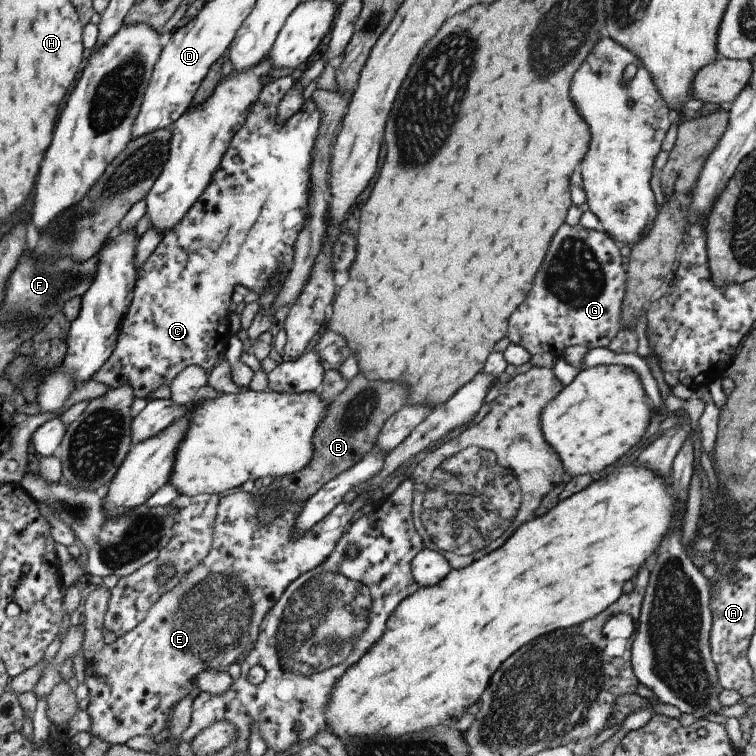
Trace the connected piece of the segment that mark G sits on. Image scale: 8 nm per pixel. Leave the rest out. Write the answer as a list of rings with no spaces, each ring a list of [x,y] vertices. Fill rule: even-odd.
[[[567,223],[561,224],[559,230],[555,232],[555,236],[551,238],[551,244],[549,244],[549,248],[547,248],[547,256],[543,258],[543,264],[539,266],[539,272],[535,274],[535,280],[533,280],[533,286],[531,286],[529,294],[509,315],[506,336],[510,342],[522,346],[530,355],[548,352],[555,358],[561,357],[565,348],[576,344],[585,346],[585,348],[588,348],[589,352],[595,347],[606,347],[609,341],[617,334],[617,331],[621,329],[619,328],[618,320],[626,282],[626,274],[624,272],[624,267],[621,265],[621,257],[622,256],[619,255],[619,245],[605,231],[585,229],[583,226],[579,225],[579,223],[573,226],[569,226]]]

